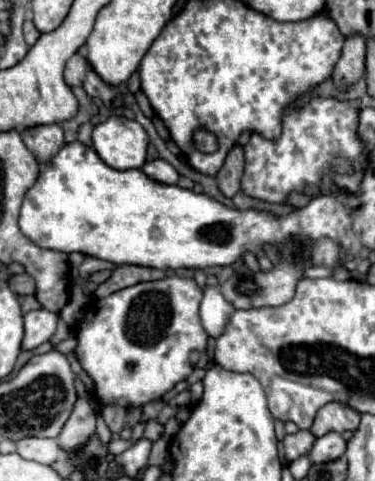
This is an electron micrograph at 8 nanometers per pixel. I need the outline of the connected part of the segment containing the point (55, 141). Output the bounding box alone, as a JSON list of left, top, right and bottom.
[21,123,65,163]

